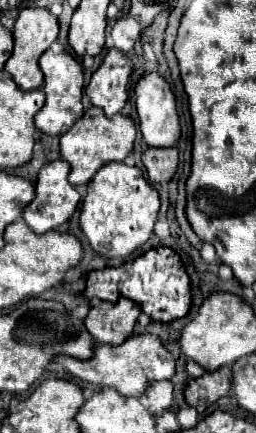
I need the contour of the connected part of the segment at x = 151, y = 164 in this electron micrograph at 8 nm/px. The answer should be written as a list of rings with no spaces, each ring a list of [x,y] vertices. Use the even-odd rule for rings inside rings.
[[[147,149],[143,153],[147,175],[153,183],[169,183],[177,171],[179,155],[177,149]]]

